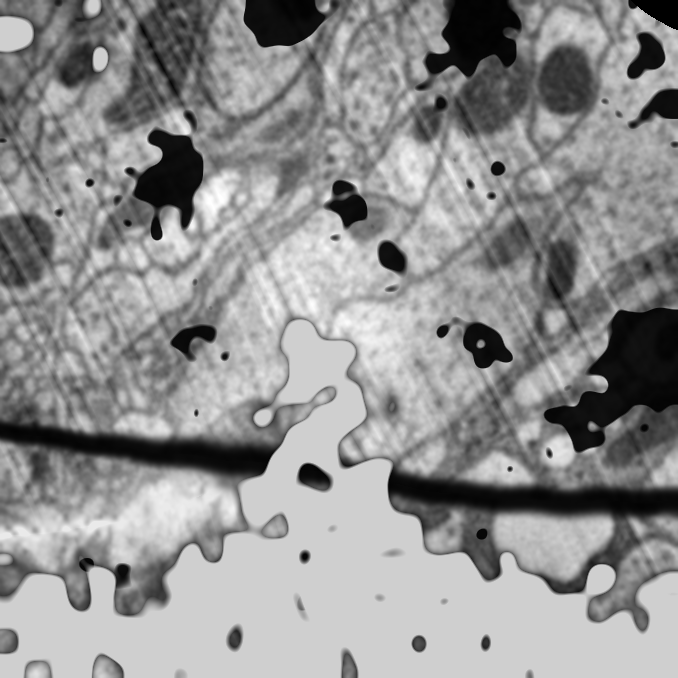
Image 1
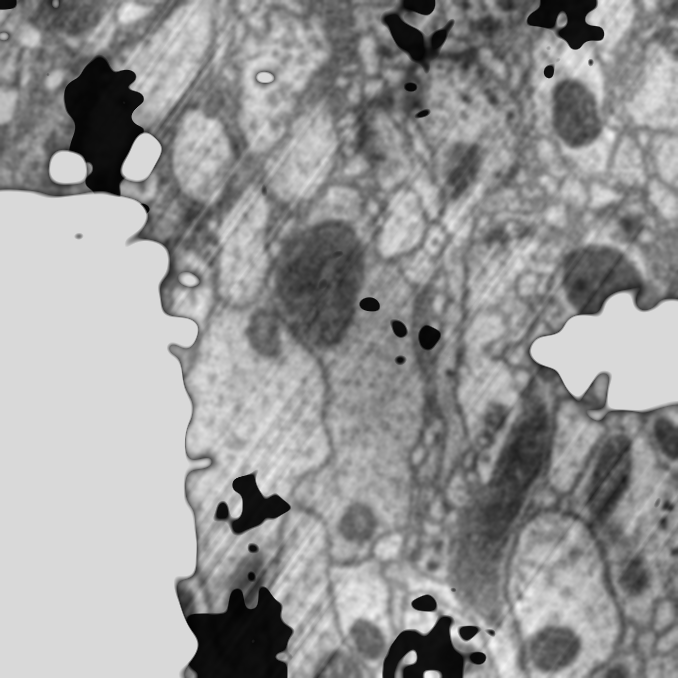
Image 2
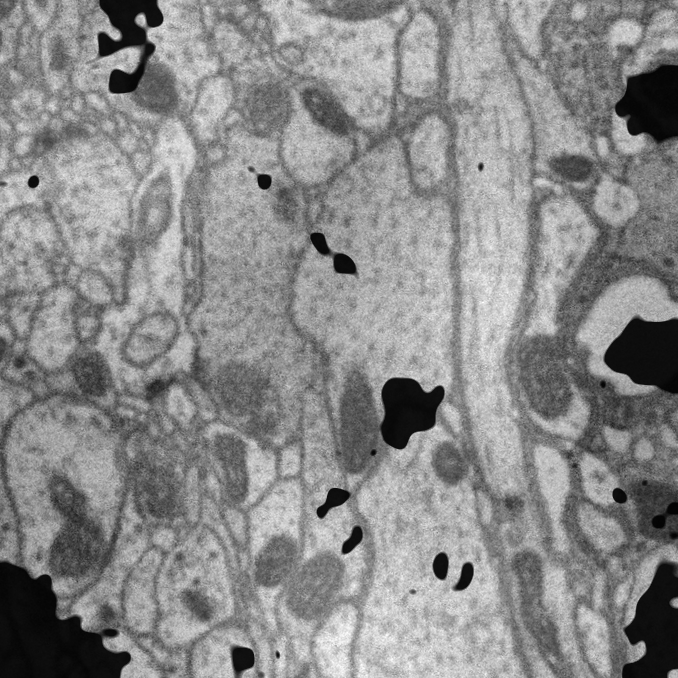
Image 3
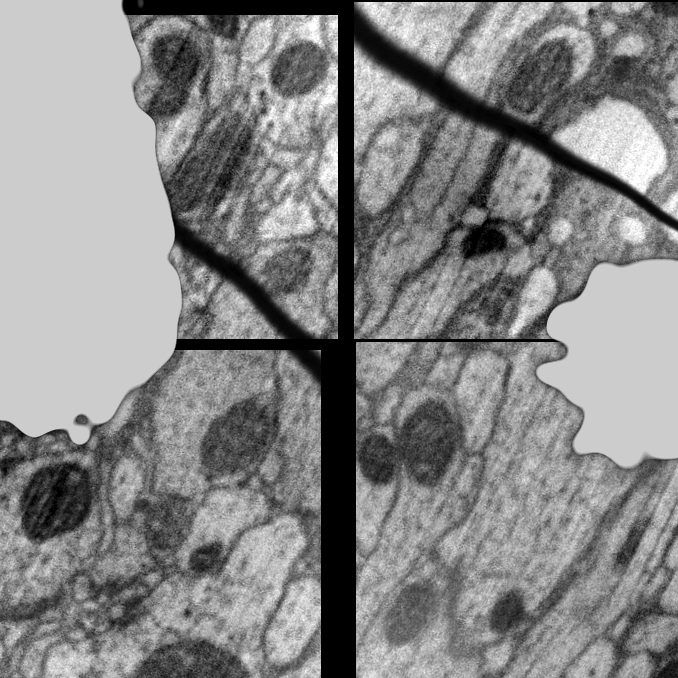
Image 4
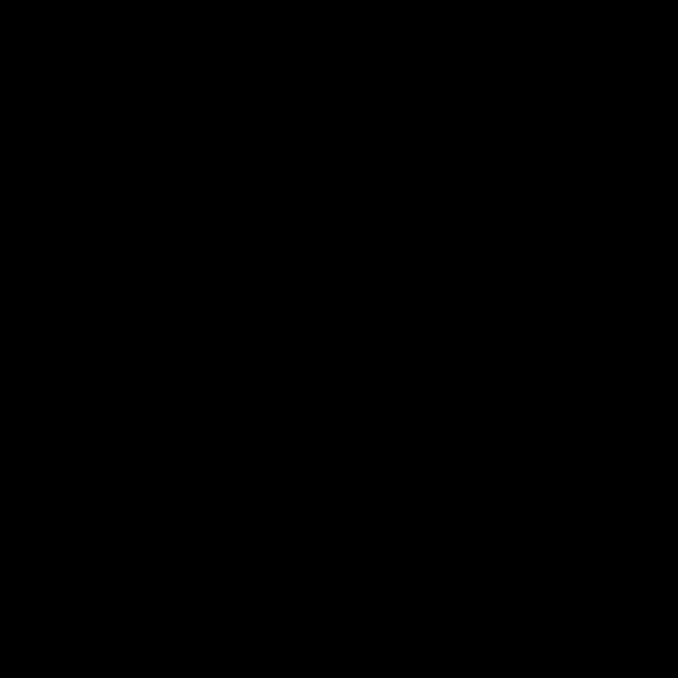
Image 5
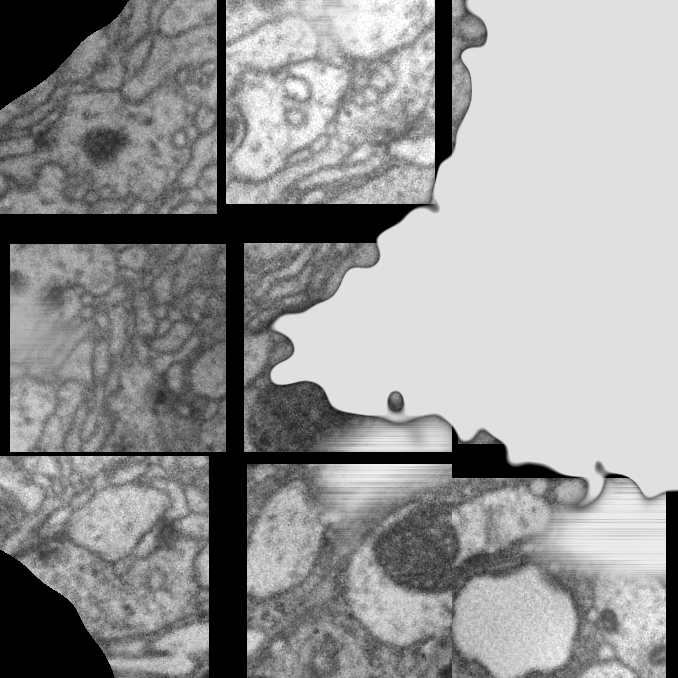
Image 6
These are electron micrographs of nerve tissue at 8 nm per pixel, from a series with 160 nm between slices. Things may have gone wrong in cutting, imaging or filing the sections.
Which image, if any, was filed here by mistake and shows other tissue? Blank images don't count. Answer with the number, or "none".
none

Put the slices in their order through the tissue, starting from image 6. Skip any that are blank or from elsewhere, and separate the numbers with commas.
6, 1, 2, 4, 3

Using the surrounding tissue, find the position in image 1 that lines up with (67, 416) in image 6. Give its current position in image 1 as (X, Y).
(18, 449)

